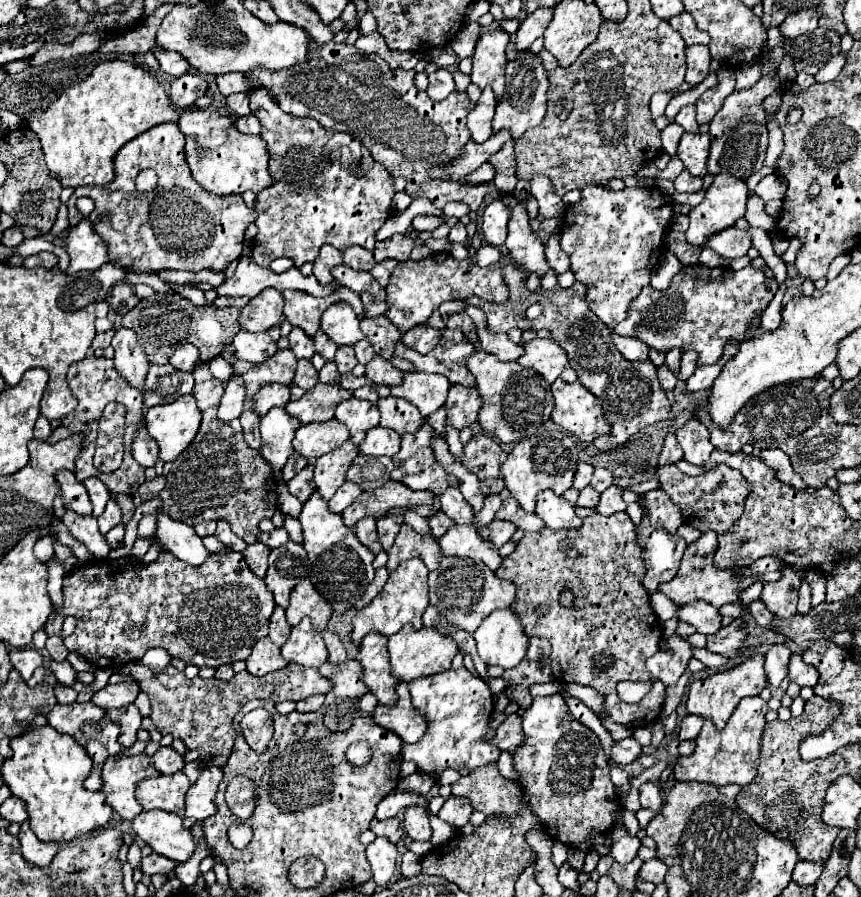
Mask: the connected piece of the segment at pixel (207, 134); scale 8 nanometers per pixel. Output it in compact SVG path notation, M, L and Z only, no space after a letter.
M184 110L178 120L180 130L186 136L186 162L192 170L194 180L216 196L244 194L248 190L260 194L272 186L274 178L268 172L268 150L266 142L256 134L238 132L232 118L218 114L216 110Z

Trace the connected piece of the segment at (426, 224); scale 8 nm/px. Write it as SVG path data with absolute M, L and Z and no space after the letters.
M416 216L412 220L412 226L416 230L428 230L428 232L432 232L440 224L442 224L442 218L438 218L438 216Z

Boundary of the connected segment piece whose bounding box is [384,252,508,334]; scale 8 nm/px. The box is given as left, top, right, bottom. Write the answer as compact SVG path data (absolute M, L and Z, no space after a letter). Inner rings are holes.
M448 252L430 254L430 258L424 258L420 262L412 262L412 260L400 262L400 266L396 266L396 270L390 276L390 284L386 286L386 292L388 292L386 298L388 310L384 316L392 320L402 334L408 332L412 326L426 322L430 314L438 310L442 302L448 300L464 300L470 296L478 296L482 300L496 302L496 304L508 300L508 286L502 278L502 270L498 264L480 268L468 264L466 260L454 260L452 254Z

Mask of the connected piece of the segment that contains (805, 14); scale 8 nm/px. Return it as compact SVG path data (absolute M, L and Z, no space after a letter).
M806 8L806 10L800 10L800 12L786 18L780 24L780 34L786 36L786 38L796 38L800 34L816 30L816 26L818 26L816 8Z

